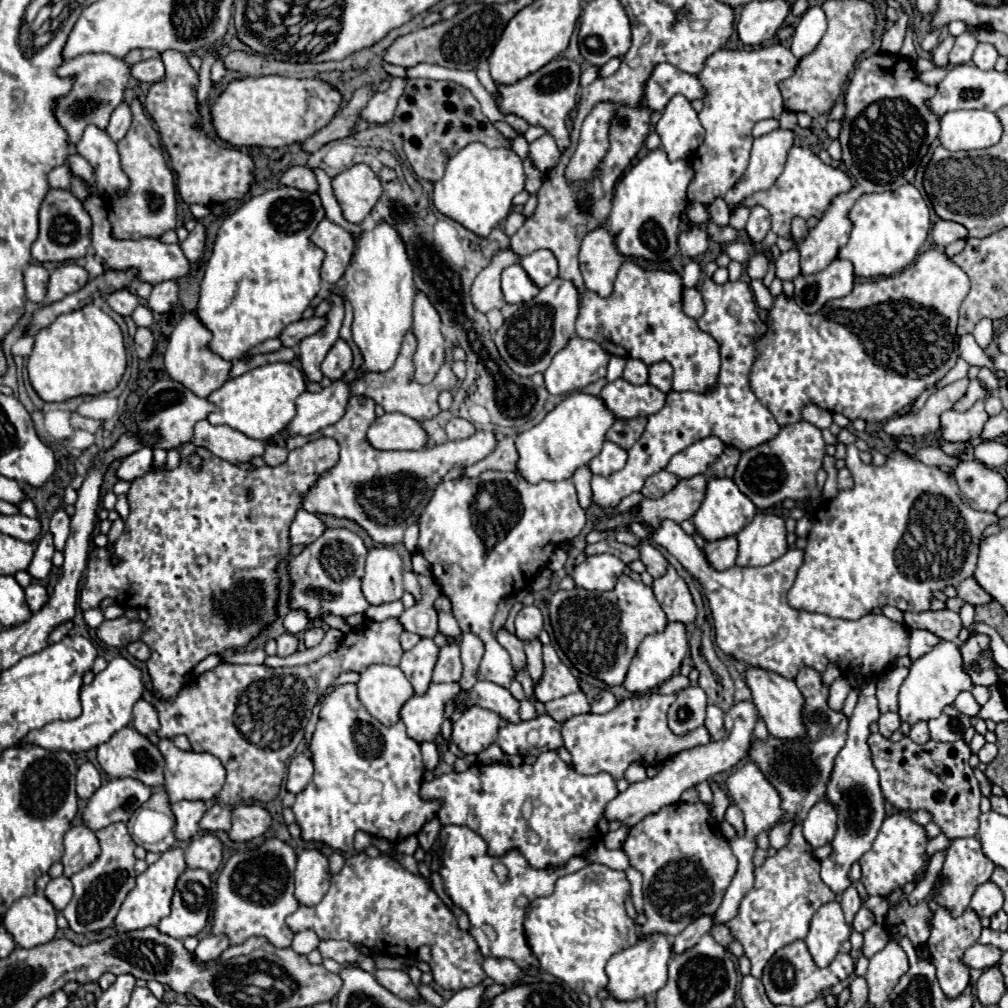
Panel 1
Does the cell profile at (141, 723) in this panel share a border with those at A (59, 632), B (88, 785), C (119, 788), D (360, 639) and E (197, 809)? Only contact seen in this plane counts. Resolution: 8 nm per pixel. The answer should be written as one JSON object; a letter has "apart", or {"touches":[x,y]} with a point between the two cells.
{"A":"apart","B":"apart","C":"apart","D":{"touches":[158,716]},"E":"apart"}

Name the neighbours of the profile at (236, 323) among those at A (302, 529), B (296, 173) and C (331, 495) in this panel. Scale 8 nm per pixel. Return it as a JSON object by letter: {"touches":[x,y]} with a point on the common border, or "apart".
{"A":"apart","B":{"touches":[300,189]},"C":"apart"}

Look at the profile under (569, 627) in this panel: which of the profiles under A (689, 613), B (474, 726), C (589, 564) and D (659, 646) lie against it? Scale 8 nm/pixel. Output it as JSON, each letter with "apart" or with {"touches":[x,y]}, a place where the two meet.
{"A":{"touches":[660,604]},"B":"apart","C":{"touches":[599,590]},"D":{"touches":[638,647]}}

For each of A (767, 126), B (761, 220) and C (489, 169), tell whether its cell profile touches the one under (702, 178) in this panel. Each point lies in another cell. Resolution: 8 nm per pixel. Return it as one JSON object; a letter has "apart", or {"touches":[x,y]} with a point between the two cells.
{"A":{"touches":[760,121]},"B":"apart","C":"apart"}

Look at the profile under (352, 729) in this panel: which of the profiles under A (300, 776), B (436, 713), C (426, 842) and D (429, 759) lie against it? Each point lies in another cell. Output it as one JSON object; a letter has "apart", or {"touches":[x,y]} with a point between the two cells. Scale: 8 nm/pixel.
{"A":{"touches":[312,775]},"B":{"touches":[407,733]},"C":{"touches":[425,823]},"D":{"touches":[421,758]}}

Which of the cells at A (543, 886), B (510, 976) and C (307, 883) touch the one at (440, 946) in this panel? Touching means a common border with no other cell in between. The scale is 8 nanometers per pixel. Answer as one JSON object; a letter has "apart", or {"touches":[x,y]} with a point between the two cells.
{"A":{"touches":[476,943]},"B":{"touches":[483,968]},"C":{"touches":[321,898]}}

